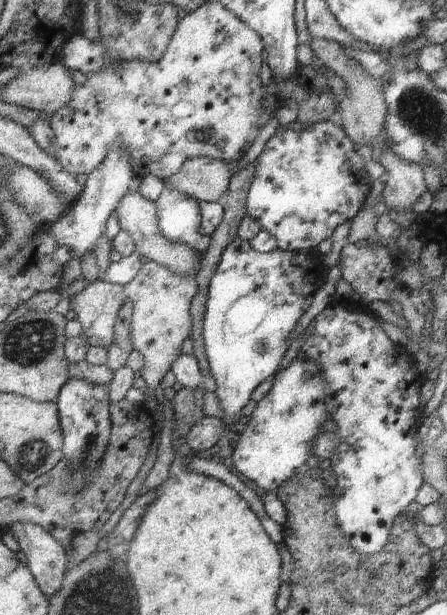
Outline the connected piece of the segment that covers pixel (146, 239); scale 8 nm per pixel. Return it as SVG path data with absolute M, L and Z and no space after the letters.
M136 187L132 188L125 195L125 198L121 200L119 208L115 209L114 212L117 214L119 222L121 222L122 230L127 230L133 236L138 250L150 261L169 268L171 272L175 272L179 276L196 276L199 272L205 253L193 250L193 246L187 246L187 244L181 244L181 242L167 238L160 228L156 202L145 198L143 194L139 194Z

